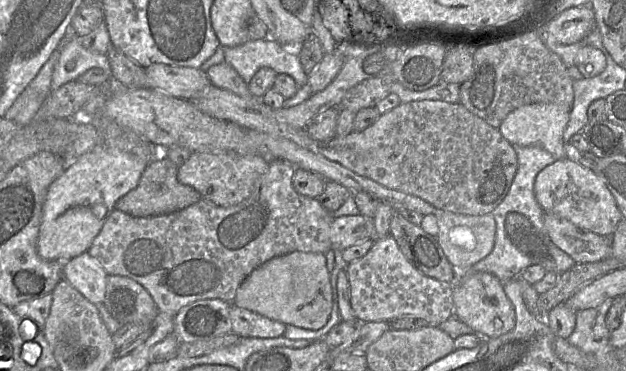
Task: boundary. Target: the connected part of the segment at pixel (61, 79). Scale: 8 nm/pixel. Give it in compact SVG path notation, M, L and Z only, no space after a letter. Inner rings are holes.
M69 27L65 39L60 46L60 57L52 74L52 90L78 80L91 69L101 69L106 73L107 81L113 80L107 54L101 54L85 48L78 35L73 35Z

